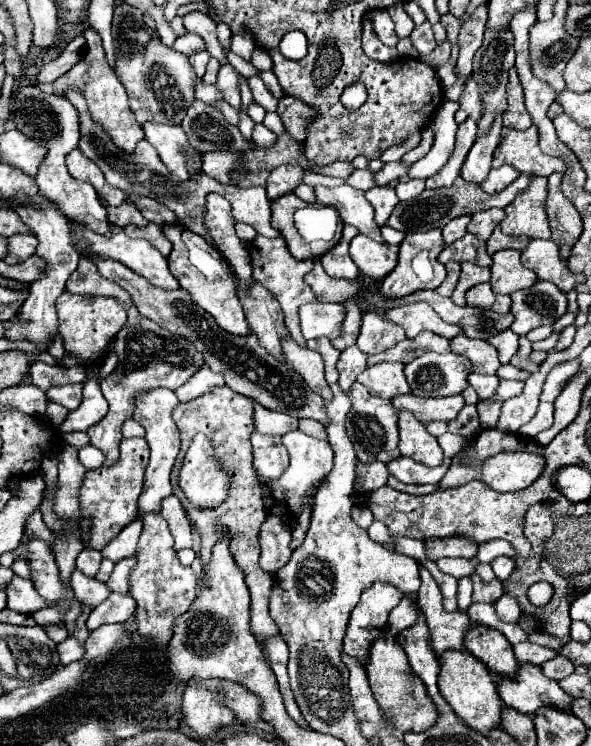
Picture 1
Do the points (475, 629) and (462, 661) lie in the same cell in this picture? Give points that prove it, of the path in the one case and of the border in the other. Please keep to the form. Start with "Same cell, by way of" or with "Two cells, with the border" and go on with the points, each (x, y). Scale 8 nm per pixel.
Two cells, with the border (465, 651), (468, 651), (475, 659), (480, 659), (495, 676)

